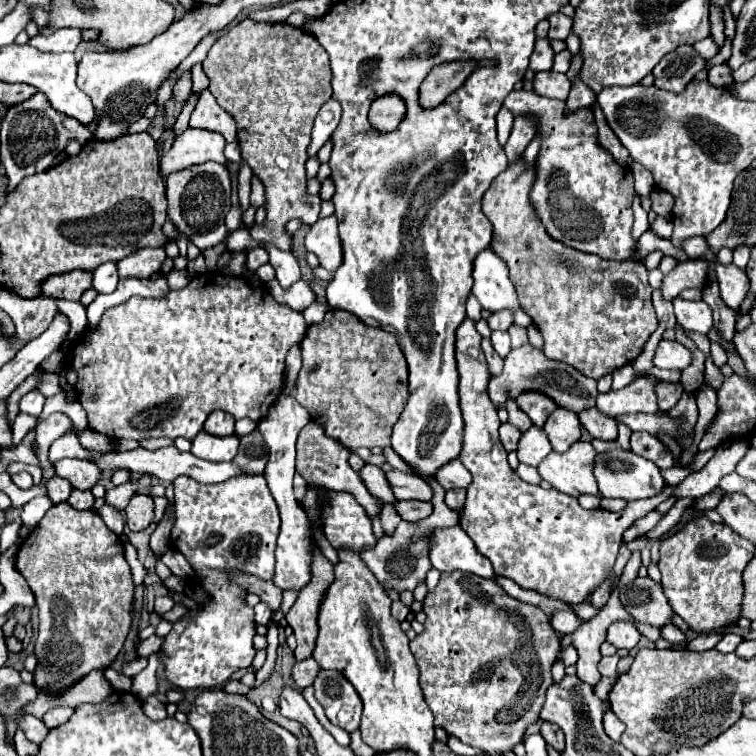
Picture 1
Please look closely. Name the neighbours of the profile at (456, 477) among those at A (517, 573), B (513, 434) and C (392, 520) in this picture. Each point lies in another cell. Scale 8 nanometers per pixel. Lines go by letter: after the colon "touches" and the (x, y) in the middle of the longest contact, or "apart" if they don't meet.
A: touches (468, 470)
B: apart
C: apart

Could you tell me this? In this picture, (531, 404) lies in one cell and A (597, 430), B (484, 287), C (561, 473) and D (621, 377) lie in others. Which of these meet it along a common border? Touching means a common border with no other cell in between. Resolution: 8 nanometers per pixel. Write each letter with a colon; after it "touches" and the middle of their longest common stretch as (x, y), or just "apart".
A: apart
B: apart
C: apart
D: apart

